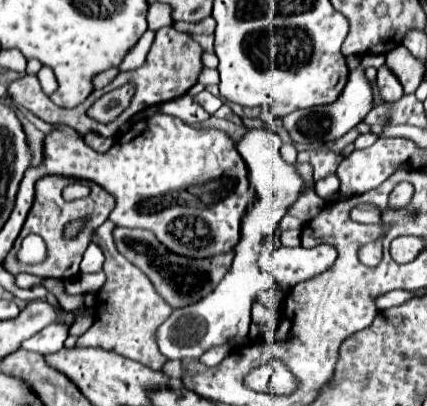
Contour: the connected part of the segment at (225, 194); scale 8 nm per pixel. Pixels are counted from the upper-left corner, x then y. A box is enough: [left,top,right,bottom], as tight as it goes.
[16,114,254,256]

